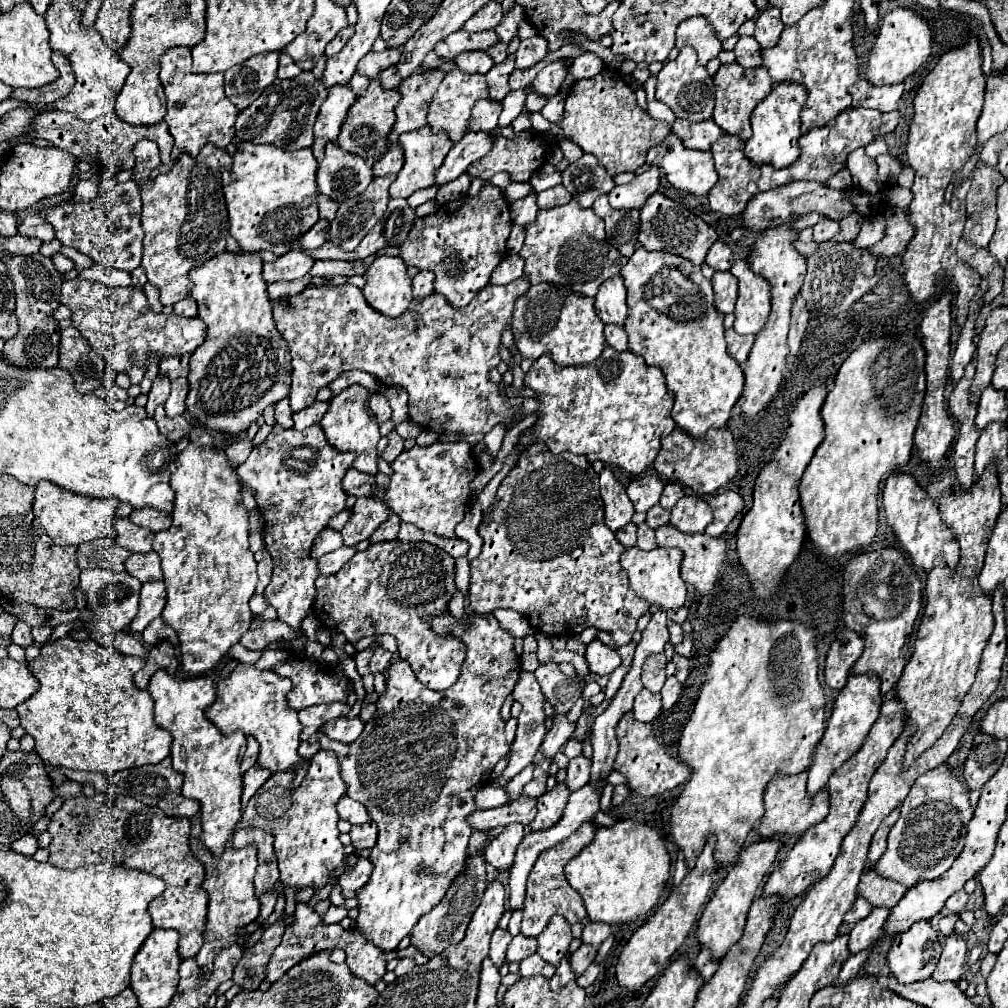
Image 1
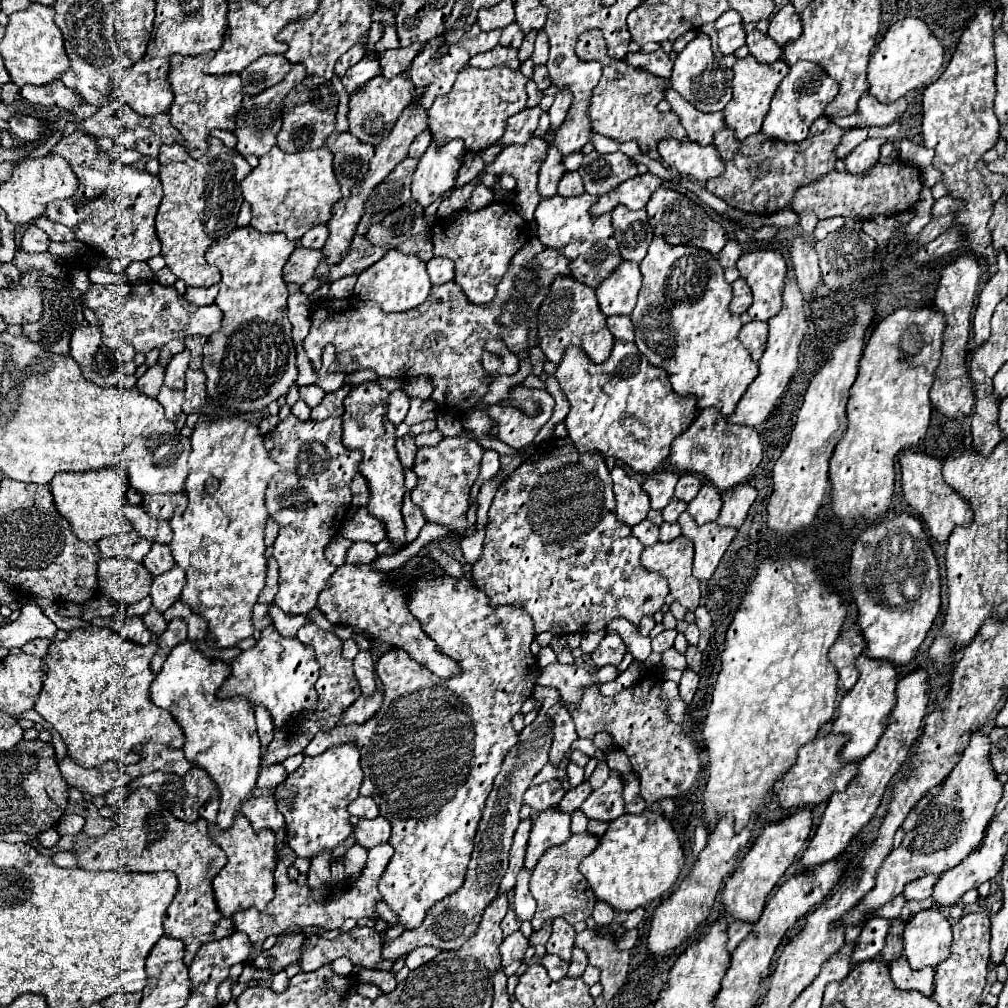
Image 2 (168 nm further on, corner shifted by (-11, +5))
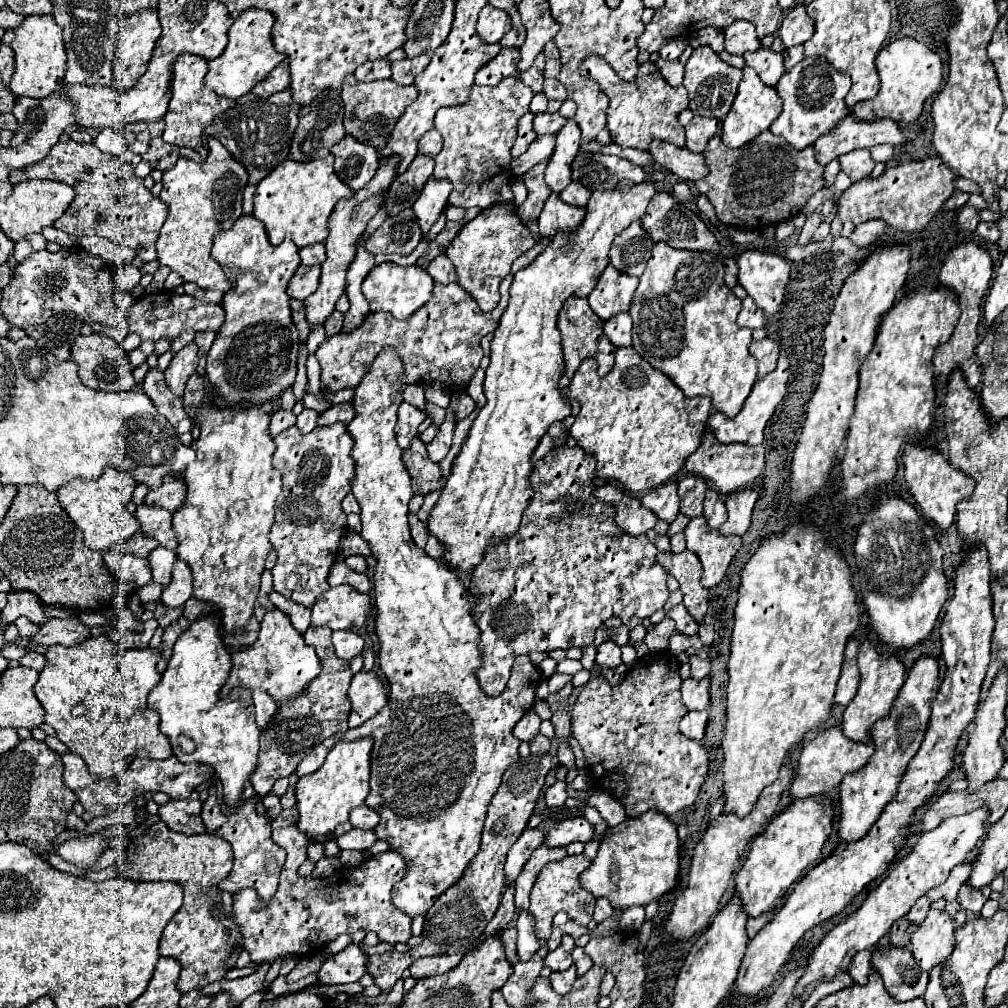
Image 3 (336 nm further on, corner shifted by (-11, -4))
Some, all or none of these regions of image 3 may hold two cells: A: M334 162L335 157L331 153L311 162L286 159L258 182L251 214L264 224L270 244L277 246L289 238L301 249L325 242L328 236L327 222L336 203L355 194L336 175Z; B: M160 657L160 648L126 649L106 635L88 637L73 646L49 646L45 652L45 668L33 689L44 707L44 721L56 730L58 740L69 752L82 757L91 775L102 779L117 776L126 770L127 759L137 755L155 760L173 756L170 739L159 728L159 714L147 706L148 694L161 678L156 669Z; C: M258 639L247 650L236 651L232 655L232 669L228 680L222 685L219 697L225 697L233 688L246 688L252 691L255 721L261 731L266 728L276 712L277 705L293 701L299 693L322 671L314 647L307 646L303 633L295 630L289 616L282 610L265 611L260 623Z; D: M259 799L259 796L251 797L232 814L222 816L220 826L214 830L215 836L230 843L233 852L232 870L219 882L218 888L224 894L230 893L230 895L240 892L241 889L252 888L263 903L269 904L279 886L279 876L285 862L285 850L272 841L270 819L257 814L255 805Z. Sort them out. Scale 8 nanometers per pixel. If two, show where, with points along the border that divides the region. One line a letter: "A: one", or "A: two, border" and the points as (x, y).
A: one
B: one
C: two, border (252, 691), (255, 688), (259, 688), (277, 704)
D: one

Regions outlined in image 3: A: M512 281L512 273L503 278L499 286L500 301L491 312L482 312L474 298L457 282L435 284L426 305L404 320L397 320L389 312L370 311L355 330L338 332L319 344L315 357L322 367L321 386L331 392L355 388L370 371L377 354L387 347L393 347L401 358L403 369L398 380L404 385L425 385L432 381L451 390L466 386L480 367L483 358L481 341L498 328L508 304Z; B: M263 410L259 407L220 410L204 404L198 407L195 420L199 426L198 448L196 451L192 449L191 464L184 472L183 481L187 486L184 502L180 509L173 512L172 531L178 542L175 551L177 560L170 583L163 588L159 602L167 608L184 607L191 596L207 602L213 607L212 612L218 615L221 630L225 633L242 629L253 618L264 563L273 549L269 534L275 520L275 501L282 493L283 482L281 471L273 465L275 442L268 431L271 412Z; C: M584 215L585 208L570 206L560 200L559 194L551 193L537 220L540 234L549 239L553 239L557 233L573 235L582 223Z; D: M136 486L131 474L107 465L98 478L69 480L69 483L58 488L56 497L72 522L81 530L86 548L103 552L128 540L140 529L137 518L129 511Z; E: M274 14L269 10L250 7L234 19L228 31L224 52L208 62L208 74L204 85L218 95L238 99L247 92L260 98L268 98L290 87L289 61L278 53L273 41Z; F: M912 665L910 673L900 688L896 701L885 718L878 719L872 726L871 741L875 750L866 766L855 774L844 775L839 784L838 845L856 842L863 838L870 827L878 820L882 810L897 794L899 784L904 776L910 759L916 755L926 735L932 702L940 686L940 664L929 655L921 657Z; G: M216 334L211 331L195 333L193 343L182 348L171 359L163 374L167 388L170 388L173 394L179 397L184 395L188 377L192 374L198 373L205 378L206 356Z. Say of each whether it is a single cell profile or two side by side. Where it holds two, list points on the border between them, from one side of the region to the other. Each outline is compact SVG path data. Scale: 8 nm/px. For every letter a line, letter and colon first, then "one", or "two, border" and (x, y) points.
A: one
B: two, border (177, 559), (181, 559), (188, 567), (192, 576), (193, 595)
C: one
D: one
E: two, border (283, 57), (251, 88), (251, 91)
F: one
G: two, border (193, 343), (197, 345), (198, 357), (195, 372)

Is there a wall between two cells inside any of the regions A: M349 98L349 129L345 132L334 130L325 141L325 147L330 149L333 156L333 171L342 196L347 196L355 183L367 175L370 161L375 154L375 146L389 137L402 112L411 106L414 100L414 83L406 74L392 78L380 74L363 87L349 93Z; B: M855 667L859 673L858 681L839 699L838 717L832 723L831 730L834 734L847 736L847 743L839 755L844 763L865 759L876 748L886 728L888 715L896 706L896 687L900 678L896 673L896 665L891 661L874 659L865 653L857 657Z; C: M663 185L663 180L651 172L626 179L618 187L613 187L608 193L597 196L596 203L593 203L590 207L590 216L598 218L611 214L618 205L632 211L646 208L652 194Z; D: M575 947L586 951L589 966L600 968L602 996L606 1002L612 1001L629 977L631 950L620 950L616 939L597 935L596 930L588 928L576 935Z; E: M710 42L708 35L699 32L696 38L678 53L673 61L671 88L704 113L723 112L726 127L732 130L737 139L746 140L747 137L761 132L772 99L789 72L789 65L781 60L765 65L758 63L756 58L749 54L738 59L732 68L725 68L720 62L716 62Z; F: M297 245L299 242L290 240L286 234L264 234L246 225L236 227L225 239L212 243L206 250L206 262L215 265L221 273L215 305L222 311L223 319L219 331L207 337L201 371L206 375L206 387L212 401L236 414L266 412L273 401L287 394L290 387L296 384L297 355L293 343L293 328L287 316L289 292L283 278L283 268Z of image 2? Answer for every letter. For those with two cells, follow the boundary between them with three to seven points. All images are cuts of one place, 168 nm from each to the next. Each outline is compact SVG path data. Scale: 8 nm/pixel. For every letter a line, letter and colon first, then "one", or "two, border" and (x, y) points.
A: two, border (347, 131), (362, 142), (368, 142), (374, 146)
B: one
C: one
D: one
E: two, border (732, 68), (732, 96), (725, 105), (723, 112)
F: one

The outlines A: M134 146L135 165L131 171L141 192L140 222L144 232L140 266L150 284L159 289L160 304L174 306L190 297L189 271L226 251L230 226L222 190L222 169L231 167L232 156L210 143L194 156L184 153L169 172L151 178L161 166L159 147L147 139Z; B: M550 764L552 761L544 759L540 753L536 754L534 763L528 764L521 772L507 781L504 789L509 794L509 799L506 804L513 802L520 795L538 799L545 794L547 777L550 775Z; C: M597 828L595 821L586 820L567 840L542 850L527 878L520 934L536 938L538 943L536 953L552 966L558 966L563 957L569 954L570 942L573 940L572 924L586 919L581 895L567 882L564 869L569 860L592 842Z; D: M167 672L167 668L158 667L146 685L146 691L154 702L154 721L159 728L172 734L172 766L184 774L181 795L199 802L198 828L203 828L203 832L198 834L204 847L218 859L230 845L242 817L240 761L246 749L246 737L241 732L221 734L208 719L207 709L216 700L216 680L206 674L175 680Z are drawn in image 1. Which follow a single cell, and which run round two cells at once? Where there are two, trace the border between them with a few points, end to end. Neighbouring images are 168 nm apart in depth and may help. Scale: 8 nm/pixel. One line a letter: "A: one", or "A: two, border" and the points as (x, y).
A: one
B: two, border (534, 763), (531, 778), (522, 786), (522, 794)
C: two, border (571, 925), (561, 915), (555, 914), (543, 931), (535, 937)
D: one

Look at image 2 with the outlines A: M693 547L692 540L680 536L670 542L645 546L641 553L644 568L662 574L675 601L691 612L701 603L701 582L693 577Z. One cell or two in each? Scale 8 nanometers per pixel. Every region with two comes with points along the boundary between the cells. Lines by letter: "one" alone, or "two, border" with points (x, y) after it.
A: one

